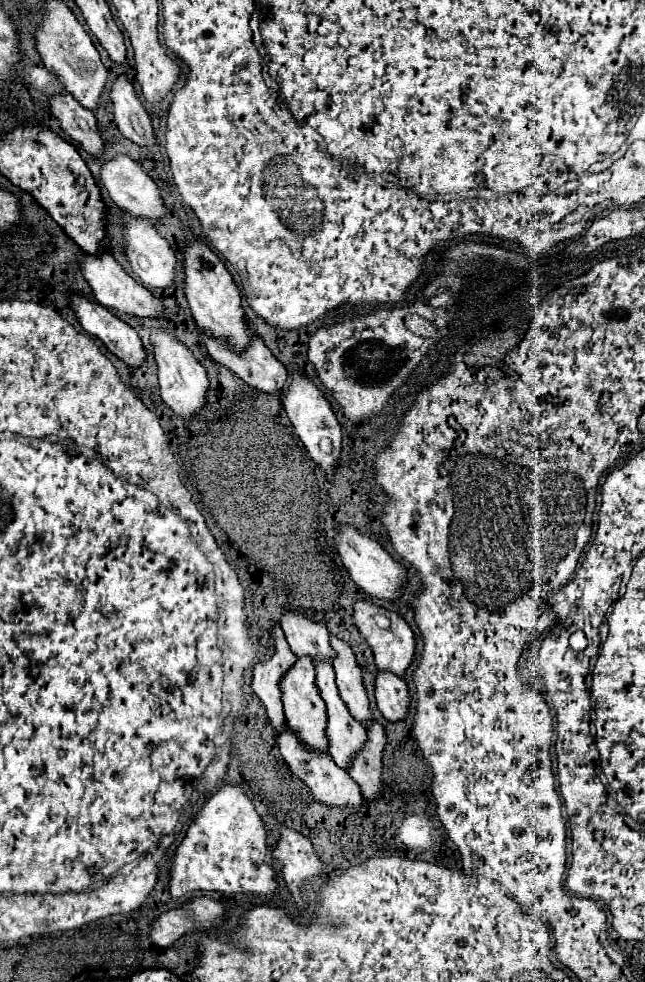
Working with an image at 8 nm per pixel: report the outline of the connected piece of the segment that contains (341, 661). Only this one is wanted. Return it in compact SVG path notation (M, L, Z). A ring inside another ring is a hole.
M331 635L331 647L335 651L333 669L337 675L337 687L339 687L341 699L349 707L351 715L365 725L365 721L369 721L373 715L369 711L369 699L363 687L361 667L355 661L355 653L343 639L335 635Z

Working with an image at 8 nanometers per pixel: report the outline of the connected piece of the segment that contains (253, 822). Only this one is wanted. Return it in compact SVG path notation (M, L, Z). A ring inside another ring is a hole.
M225 783L213 793L189 825L185 839L175 849L169 865L169 893L185 901L193 891L221 893L257 893L261 899L271 897L277 889L273 869L265 863L267 833L251 799L235 783Z

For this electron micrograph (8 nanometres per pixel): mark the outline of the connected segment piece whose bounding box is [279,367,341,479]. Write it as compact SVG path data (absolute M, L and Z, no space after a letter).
M295 367L287 373L287 383L285 383L285 389L281 389L279 397L295 427L295 433L303 441L307 453L321 465L321 469L325 469L327 479L331 479L331 471L333 471L339 451L341 451L341 425L337 421L337 415L335 415L331 403L327 401L325 393L321 389L317 389L315 383L305 373L301 373L301 369Z

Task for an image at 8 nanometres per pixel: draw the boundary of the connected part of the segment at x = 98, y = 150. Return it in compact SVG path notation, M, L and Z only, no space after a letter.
M67 91L53 95L49 105L51 113L61 121L63 131L71 139L81 143L81 147L95 157L103 153L103 139L97 133L95 115L89 109L81 107L81 103L77 103L77 99Z

